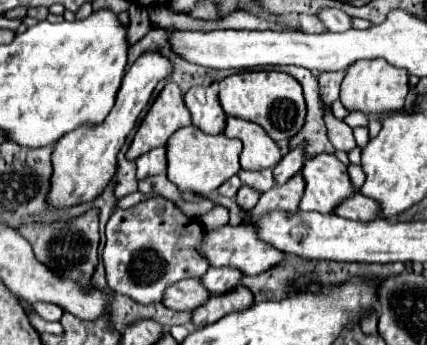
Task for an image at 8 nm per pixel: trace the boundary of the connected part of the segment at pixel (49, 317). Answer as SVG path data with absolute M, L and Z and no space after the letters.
M34 303L32 307L34 307L34 311L36 311L44 321L60 321L60 317L62 317L62 313L64 313L60 307L50 305L50 303Z

